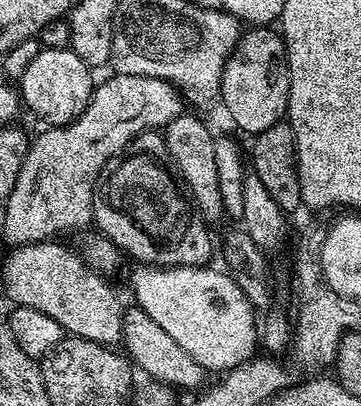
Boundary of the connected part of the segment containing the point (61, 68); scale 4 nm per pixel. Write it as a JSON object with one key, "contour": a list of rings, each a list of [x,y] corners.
{"contour":[[[41,47],[38,58],[26,66],[26,74],[18,81],[18,91],[25,109],[28,108],[48,126],[68,124],[87,106],[94,87],[93,73],[86,62],[74,54],[71,47],[52,49]]]}

